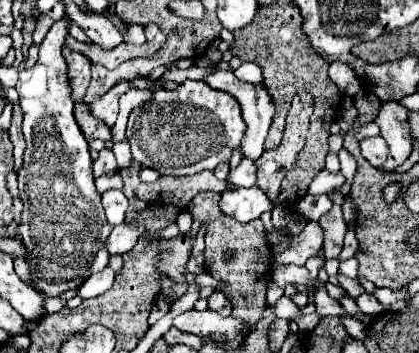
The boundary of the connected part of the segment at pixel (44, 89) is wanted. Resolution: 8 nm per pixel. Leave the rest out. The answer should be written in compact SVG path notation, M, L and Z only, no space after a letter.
M67 19L53 23L47 37L39 47L39 59L33 67L19 71L17 91L19 105L23 109L23 135L27 149L23 155L23 169L19 171L19 191L23 201L23 225L19 237L27 247L27 263L31 267L31 281L45 293L57 297L67 289L79 287L89 275L91 267L105 267L109 253L105 249L105 239L111 233L111 225L105 219L101 207L101 195L95 191L91 175L91 155L87 139L83 137L75 115L73 97L69 85L69 67L63 57L63 43L67 35Z

